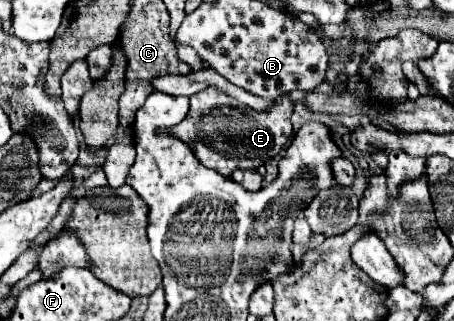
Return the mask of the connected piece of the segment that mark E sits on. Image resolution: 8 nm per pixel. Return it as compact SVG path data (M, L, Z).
M206 91L206 95L202 95L202 101L198 101L200 97L194 95L190 99L190 111L186 119L176 127L158 129L156 133L172 135L188 143L200 163L204 163L208 169L218 171L224 177L228 177L234 169L258 169L260 165L268 163L272 157L280 155L286 149L294 133L290 123L294 101L278 101L276 107L256 113L244 105L228 107L224 105L224 101L212 99L214 93L216 91Z

